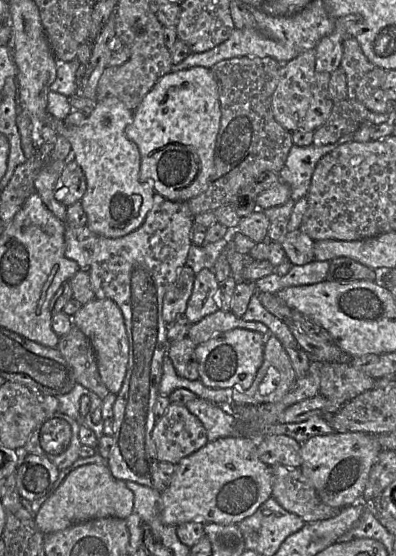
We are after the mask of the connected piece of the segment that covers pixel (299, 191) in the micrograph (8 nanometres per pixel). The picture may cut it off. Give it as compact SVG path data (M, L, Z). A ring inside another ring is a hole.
M347 134L335 143L324 146L311 144L300 147L293 144L285 165L279 172L282 181L290 188L290 198L297 201L306 197L319 160L338 146L351 141L354 141L353 134Z

